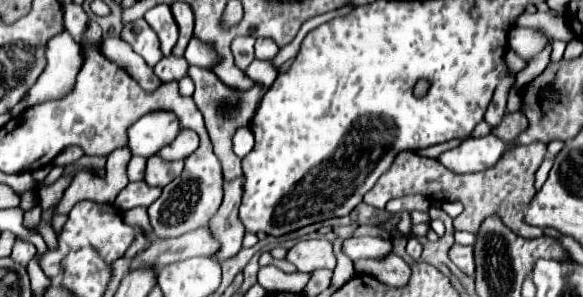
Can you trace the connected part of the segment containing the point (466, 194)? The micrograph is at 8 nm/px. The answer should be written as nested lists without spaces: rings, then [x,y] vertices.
[[[529,144],[529,146],[517,146],[509,148],[501,160],[487,168],[485,172],[475,172],[475,174],[455,174],[449,172],[445,166],[441,166],[437,160],[431,158],[421,158],[415,152],[401,152],[393,166],[377,180],[375,188],[367,192],[365,200],[367,204],[375,208],[385,208],[385,204],[393,198],[403,198],[409,194],[421,194],[429,200],[459,200],[464,206],[461,215],[453,220],[453,225],[457,231],[477,232],[481,220],[485,220],[491,214],[499,214],[501,220],[519,236],[523,238],[537,238],[543,236],[541,228],[535,228],[523,220],[525,208],[531,204],[535,196],[535,172],[541,166],[543,158],[547,154],[545,144]]]

